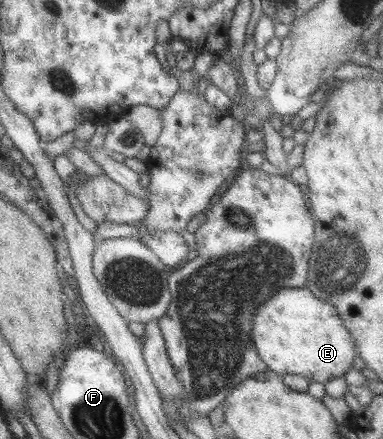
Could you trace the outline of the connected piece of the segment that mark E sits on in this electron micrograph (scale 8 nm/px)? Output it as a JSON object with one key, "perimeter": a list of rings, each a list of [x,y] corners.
{"perimeter":[[[279,289],[263,301],[253,319],[251,319],[251,340],[259,359],[267,370],[282,376],[283,374],[305,377],[308,383],[325,384],[333,377],[342,377],[352,367],[353,358],[357,356],[351,334],[341,325],[334,307],[329,303],[313,297],[307,289]]]}

